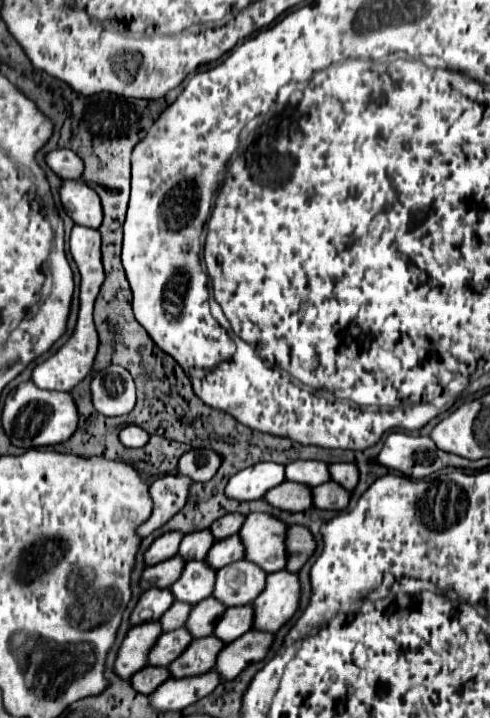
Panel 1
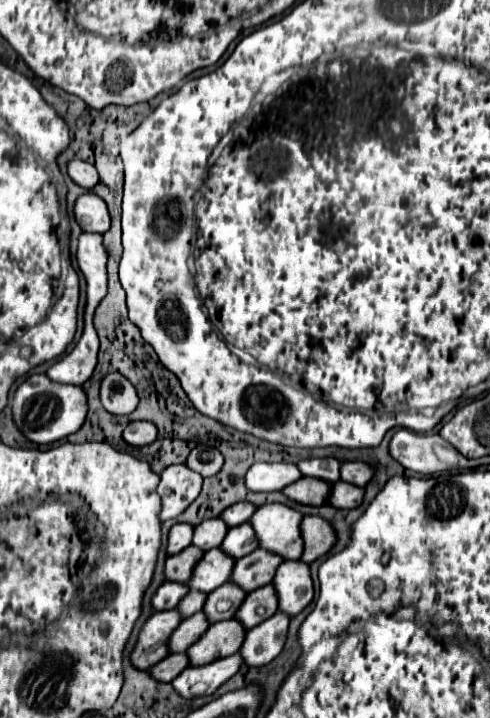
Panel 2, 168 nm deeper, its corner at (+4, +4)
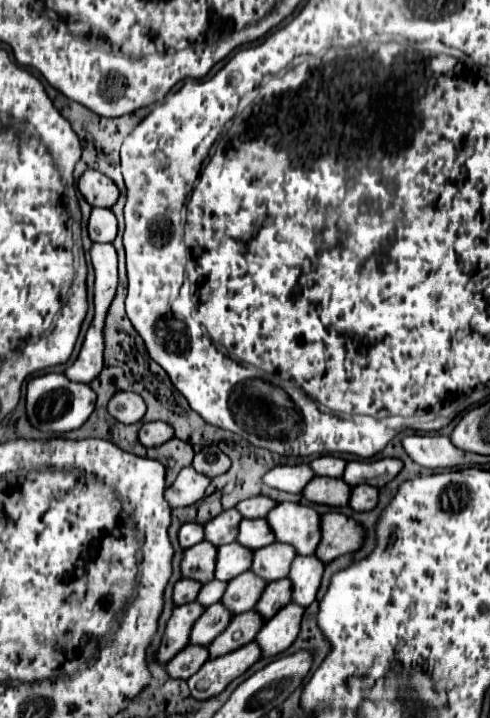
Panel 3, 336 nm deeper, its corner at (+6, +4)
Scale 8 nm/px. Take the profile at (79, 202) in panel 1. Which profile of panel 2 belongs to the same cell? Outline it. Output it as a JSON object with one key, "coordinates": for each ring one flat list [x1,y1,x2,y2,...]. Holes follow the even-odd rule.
{"coordinates":[[86,191,80,195,74,203,74,217,82,231,90,233,106,233,110,227,110,215,106,209,104,199,94,195,92,191]]}

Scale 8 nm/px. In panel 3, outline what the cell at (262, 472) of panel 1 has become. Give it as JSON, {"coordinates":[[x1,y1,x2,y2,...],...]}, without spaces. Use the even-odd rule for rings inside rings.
{"coordinates":[[304,463,280,465,264,475,264,483,286,493,300,493,314,477,314,471,310,471,310,467]]}

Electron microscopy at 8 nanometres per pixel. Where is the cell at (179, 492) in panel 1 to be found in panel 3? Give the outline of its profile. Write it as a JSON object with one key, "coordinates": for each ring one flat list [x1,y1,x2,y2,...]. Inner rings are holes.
{"coordinates":[[184,467,174,485,166,489,166,499,170,507,186,507,200,501,206,493,206,487,210,485,210,477,194,471,192,467]]}

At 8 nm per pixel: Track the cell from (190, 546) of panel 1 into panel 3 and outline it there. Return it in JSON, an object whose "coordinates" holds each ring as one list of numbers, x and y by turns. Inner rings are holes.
{"coordinates":[[228,509,204,525,204,539,216,547,232,543,236,541,240,521,242,521,242,515,236,509]]}

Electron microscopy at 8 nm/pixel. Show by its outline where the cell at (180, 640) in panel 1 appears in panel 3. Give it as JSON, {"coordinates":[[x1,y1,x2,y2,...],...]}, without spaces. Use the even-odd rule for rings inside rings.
{"coordinates":[[214,603,206,607,204,615,194,623,192,633,190,633,190,643,196,645,210,645,230,623,232,613,222,607,222,603]]}

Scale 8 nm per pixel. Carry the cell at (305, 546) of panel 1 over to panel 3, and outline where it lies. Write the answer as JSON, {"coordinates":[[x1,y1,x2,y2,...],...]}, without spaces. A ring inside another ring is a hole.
{"coordinates":[[326,513,322,517,322,541,316,549,320,561,330,563,340,555,354,553,362,547,366,529,342,513]]}

